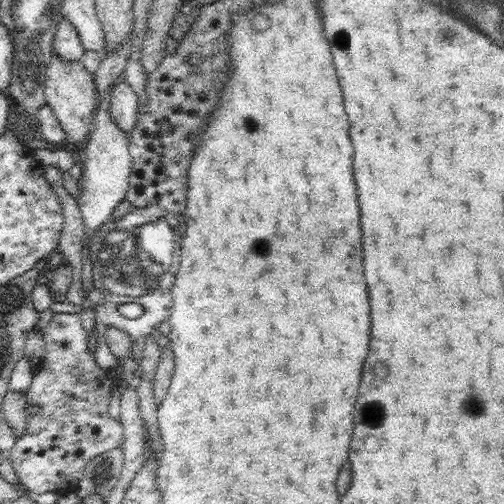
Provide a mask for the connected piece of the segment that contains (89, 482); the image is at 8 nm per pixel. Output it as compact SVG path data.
M118 447L94 457L84 469L75 490L81 502L90 494L100 494L106 500L124 468L123 449Z

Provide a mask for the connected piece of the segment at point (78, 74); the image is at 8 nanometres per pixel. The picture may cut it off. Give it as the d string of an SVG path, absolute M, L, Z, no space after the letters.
M53 54L46 66L43 90L47 106L54 112L62 125L66 138L67 153L77 145L87 141L94 126L94 115L99 106L99 96L93 74L88 72L81 61L65 62L58 54Z

